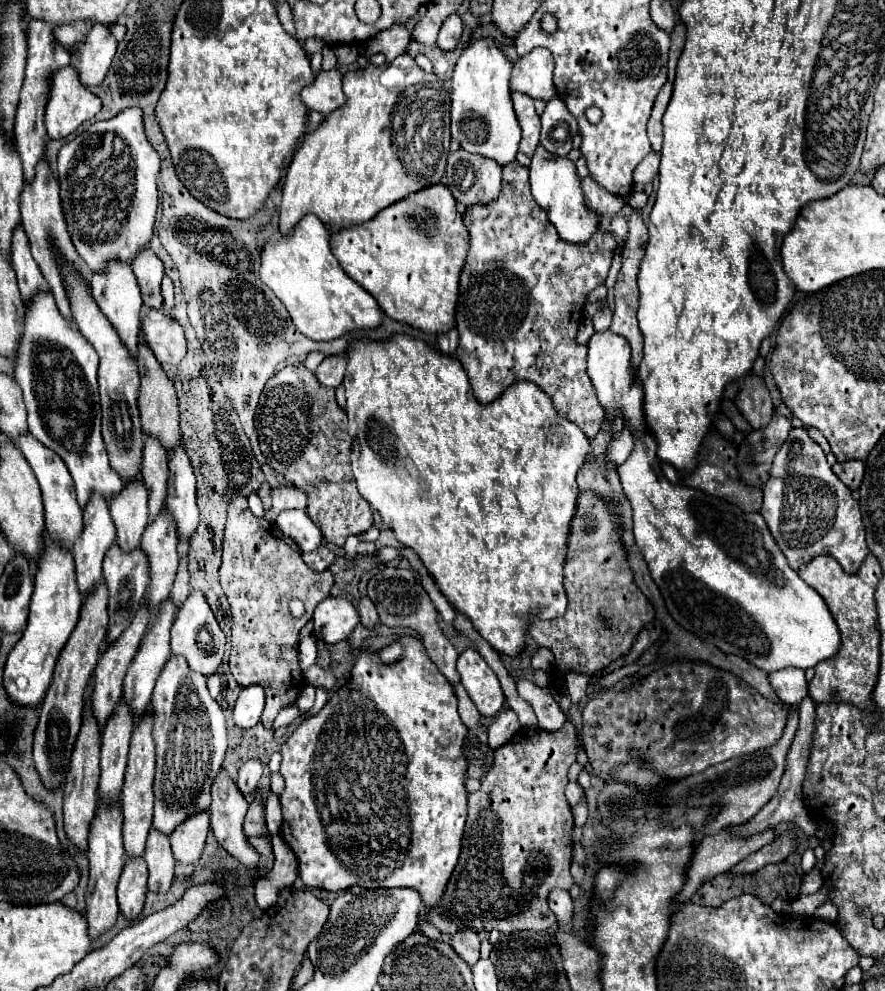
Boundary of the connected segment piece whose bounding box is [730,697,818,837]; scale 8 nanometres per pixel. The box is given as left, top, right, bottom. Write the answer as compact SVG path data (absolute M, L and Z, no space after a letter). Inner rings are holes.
M804 697L804 701L800 703L800 725L798 725L798 731L796 731L796 735L794 735L794 741L792 741L790 749L788 749L788 755L786 755L786 771L784 771L784 775L782 775L778 793L776 793L774 799L770 799L770 803L768 803L756 817L752 817L748 823L730 827L730 829L734 831L734 835L750 837L750 835L756 835L756 833L766 831L766 829L776 829L780 823L796 823L806 835L810 837L816 835L818 831L817 823L814 823L812 815L808 813L808 809L804 807L804 801L802 801L802 783L804 783L804 779L806 779L806 767L808 767L810 751L812 751L814 731L816 731L816 701L814 701L812 697Z

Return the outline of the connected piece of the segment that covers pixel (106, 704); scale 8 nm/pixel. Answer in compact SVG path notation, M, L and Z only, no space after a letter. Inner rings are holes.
M142 605L142 609L136 615L136 621L132 621L132 627L128 627L128 631L124 631L124 635L102 653L102 657L100 657L98 665L96 665L96 671L94 671L94 693L92 693L92 699L90 699L90 709L92 709L92 715L94 715L96 723L98 723L100 733L104 733L104 729L108 725L108 719L114 715L116 705L120 705L122 683L124 683L126 671L128 671L128 667L130 667L138 647L140 647L140 641L142 641L142 637L146 633L146 627L148 627L148 611Z

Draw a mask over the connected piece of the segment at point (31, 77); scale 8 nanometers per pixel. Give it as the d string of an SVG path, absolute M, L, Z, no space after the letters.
M30 19L28 21L28 63L26 63L26 77L24 87L20 93L20 105L16 111L16 125L14 125L14 143L16 151L24 165L24 181L32 183L36 175L36 167L44 157L46 149L46 131L44 131L44 103L48 99L48 79L54 67L66 67L70 63L70 55L64 45L60 45L54 37L52 23L44 19Z

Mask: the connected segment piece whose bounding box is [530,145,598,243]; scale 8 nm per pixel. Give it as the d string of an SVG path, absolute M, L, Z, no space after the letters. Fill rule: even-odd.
M542 145L536 147L530 163L530 187L532 187L532 197L534 201L548 211L550 221L558 229L560 237L568 243L586 243L592 233L598 227L598 213L586 207L582 189L580 189L580 179L576 175L574 163L568 157L554 155L546 151Z

